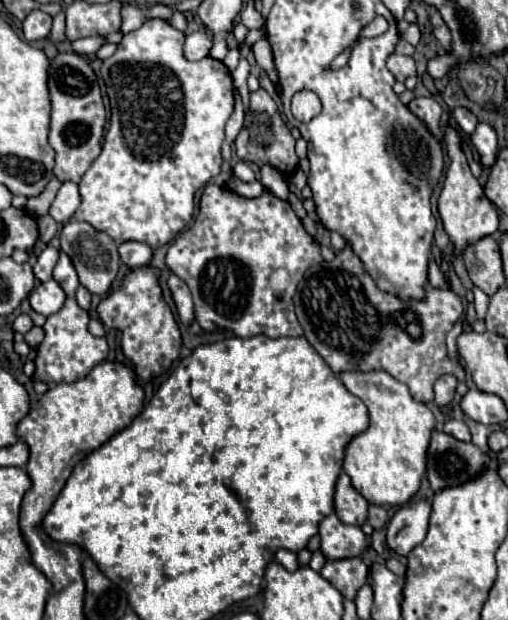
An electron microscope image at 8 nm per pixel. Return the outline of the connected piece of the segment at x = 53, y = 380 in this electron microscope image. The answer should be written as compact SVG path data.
M61 253L61 257L59 257L59 263L53 271L53 279L63 287L67 301L61 307L61 311L47 317L47 321L43 325L45 339L41 341L41 345L37 349L35 373L31 377L33 381L43 381L47 385L77 381L77 379L85 377L89 373L89 369L93 369L93 365L99 365L107 357L107 339L105 337L93 337L87 331L87 323L91 317L75 301L75 291L79 287L79 279L77 279L77 271L75 271L71 259L65 253Z

